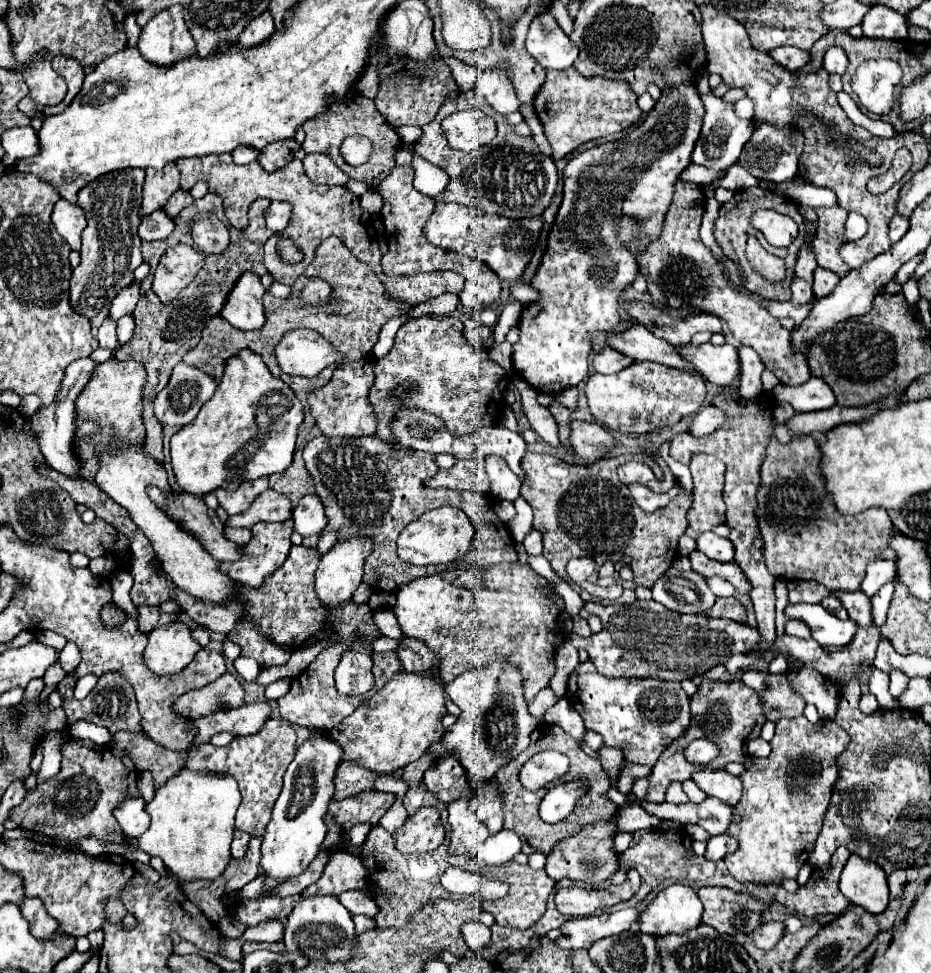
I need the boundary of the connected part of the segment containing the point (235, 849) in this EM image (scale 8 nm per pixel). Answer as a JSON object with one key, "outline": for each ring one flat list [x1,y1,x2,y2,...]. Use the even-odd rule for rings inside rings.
{"outline":[[236,830,232,846,230,846,232,856,234,858,242,858,246,854,246,850,248,850,248,842,250,842,250,836,246,832,242,832,242,830]]}

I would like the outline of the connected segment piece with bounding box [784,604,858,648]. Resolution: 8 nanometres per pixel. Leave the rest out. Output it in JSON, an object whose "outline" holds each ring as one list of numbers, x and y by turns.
{"outline":[[788,604,784,614,788,618,796,616,812,628,812,638,820,646,848,646,856,636,856,624,852,620,840,620,824,610,820,604]]}

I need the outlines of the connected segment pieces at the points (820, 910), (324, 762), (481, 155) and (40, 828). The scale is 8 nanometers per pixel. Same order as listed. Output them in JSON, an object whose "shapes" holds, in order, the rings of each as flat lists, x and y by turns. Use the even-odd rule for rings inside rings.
{"shapes":[[[838,848,832,856,832,866,828,870,814,870,810,880,796,892,788,892,782,886,776,886,774,900,808,918,826,914,840,916,850,904,838,888,838,880,848,856,850,852,846,848]],[[322,730,310,734,308,740,296,750,296,758,290,762,284,774,284,788,274,804,270,824,266,826,266,834,262,838,260,866,268,880,260,896,270,892,286,878,304,872,304,868,314,860,316,852,320,850,320,844,324,842,328,830,324,816,334,796,334,778,342,762,342,754,342,746,326,736]],[[460,92,458,98,442,104,436,118,430,124,422,126,422,136,414,144,416,156,442,168,450,176,448,186,440,196,436,196,436,202,456,202,468,208,482,208,490,214,498,214,512,220,542,216,542,212,550,206,558,184,558,170,554,160,550,156,544,156,532,138,516,136,514,126,510,126,504,120,504,116,496,114,486,102,474,100,474,104,486,112,490,110,492,118,498,124,498,134,490,144,474,152,460,152,460,150,452,150,442,134,440,120,446,114,460,110,460,106,472,108,472,92]],[[70,738,62,744,60,772,44,782,38,782,36,788,26,794,24,802,10,810,10,818,22,830,42,832,66,842,94,836,104,842,124,844,126,838,114,818,114,810,126,798,140,798,136,782,138,774,128,772,122,760,116,760,116,756,112,756,106,748,96,744,88,746,82,740],[40,798,44,800,40,802]]]}

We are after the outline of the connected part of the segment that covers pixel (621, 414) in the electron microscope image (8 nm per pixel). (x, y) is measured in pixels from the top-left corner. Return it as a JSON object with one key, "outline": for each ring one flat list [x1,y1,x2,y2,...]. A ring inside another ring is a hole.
{"outline":[[636,362,618,374,594,374,586,384,588,406,596,422,618,430,646,434,666,426,674,426,680,418,696,414,704,406,706,384,700,376,672,370,656,362]]}

